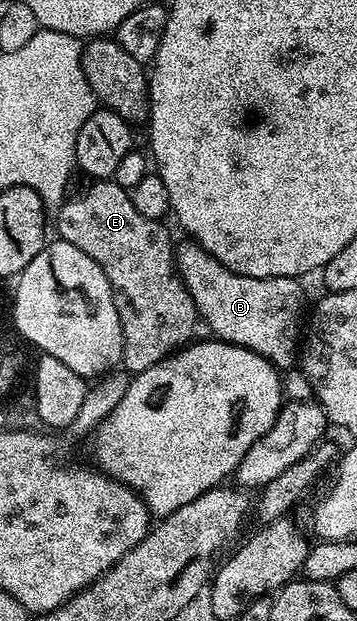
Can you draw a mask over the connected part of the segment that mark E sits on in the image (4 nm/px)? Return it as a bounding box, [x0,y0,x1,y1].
[56,180,199,375]

